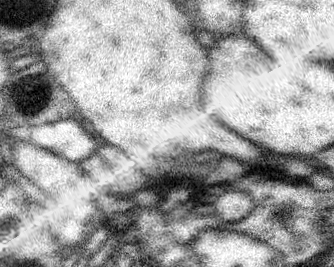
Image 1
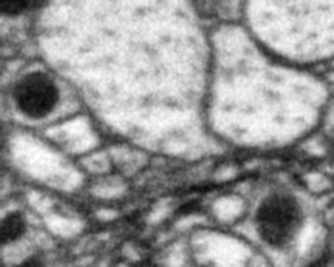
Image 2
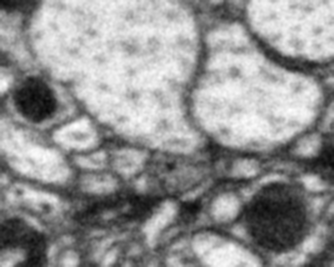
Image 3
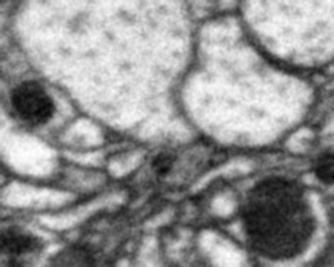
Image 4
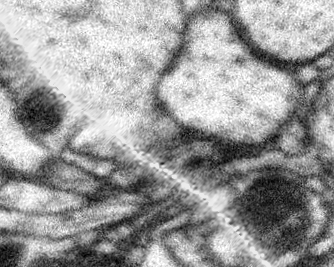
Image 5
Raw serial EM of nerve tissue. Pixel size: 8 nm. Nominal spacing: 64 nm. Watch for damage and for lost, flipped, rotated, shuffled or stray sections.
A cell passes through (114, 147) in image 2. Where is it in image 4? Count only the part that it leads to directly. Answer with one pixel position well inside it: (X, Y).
(122, 165)

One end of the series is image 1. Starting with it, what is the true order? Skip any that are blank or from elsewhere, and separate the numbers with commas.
1, 2, 3, 4, 5

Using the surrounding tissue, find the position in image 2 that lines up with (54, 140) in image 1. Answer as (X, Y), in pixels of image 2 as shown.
(58, 136)

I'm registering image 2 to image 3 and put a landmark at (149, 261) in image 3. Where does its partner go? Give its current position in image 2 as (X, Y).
(144, 262)

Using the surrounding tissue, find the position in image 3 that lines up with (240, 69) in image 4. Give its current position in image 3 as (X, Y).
(240, 71)

